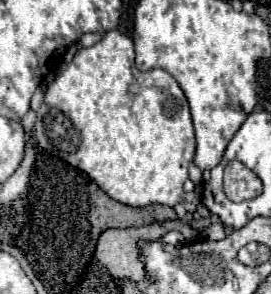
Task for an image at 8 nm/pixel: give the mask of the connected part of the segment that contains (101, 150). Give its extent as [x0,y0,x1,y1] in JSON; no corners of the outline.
[33,29,201,207]

